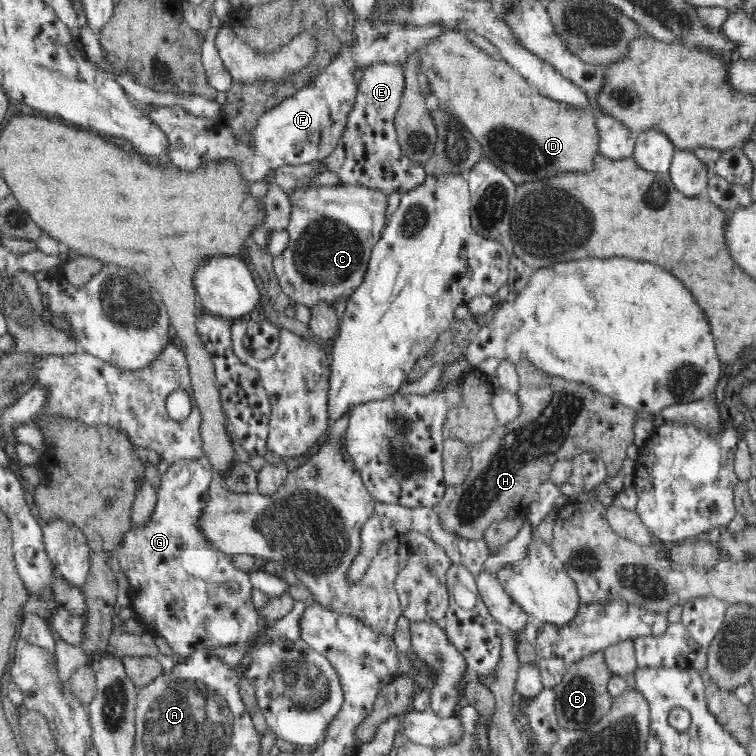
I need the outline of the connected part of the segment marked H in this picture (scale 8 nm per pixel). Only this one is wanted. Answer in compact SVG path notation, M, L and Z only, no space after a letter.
M518 363L520 388L517 397L520 414L506 426L497 426L486 440L471 446L471 469L462 484L447 486L442 502L435 508L441 528L466 540L480 540L495 521L526 516L528 504L536 489L550 478L551 468L560 459L573 459L585 452L602 456L607 466L607 476L616 476L626 449L634 443L634 423L640 413L595 391L584 383L548 375L532 363Z

